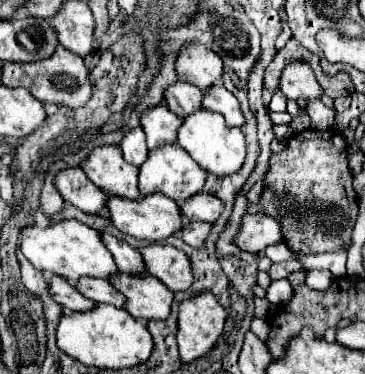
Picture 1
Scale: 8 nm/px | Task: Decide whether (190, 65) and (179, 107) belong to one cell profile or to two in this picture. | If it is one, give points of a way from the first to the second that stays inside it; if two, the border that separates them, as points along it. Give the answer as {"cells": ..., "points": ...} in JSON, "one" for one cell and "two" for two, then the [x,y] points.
{"cells":"two","points":[[179,80],[186,81],[191,85],[195,85],[196,88],[199,88],[201,89],[201,91],[204,92]]}

